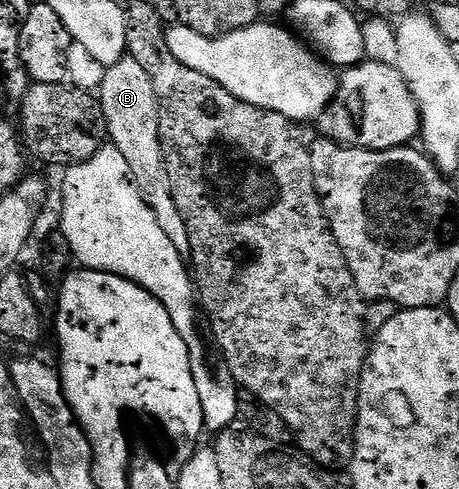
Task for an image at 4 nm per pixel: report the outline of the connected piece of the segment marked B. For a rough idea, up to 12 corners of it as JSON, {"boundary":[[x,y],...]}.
{"boundary":[[128,54],[99,89],[111,146],[163,234],[191,254],[151,74]]}

